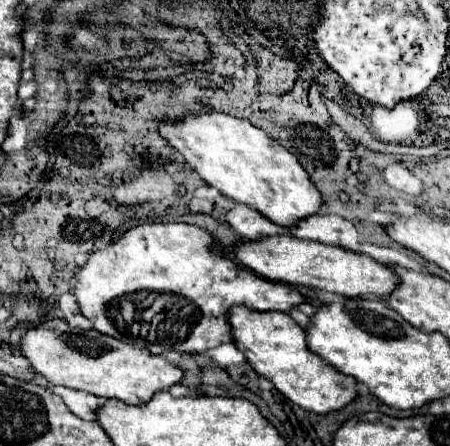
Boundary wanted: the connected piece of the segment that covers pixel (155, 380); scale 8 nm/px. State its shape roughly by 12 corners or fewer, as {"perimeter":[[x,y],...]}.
{"perimeter":[[50,319],[22,353],[54,385],[130,405],[178,385],[162,355]]}

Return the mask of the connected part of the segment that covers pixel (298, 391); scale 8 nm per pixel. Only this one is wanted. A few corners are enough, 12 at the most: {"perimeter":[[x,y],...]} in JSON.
{"perimeter":[[234,307],[234,343],[286,399],[326,415],[358,381],[288,313]]}

